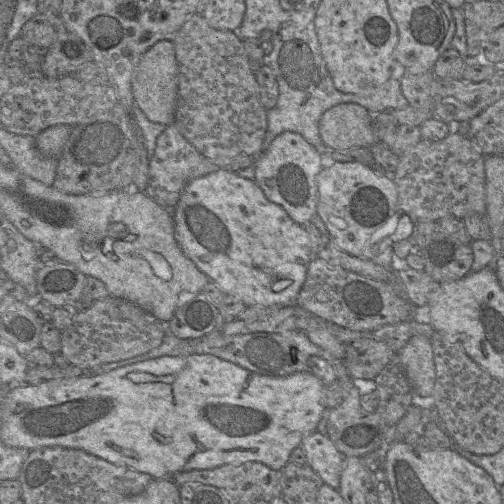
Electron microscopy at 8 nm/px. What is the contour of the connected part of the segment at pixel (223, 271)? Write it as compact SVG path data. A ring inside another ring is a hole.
M229 168L190 181L173 211L177 240L184 253L220 290L247 307L296 304L310 262L316 258L308 233L279 205L269 201L255 180L243 178Z

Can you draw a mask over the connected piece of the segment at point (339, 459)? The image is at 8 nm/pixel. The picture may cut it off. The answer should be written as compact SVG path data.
M316 430L304 438L301 446L305 451L308 465L323 483L338 490L345 456L338 451L328 435Z

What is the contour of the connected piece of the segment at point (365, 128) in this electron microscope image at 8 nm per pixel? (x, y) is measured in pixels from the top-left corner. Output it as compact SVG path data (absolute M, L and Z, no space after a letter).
M340 103L325 111L319 120L322 142L331 149L371 147L377 141L375 117L356 103Z

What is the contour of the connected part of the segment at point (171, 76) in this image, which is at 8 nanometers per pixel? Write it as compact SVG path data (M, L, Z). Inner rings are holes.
M160 40L142 55L132 75L132 89L135 104L146 117L166 126L174 123L177 98L177 60L171 40Z

